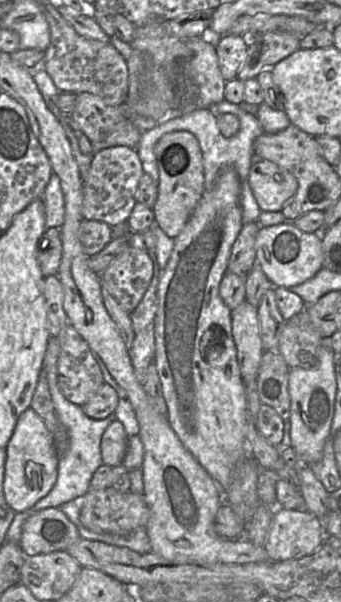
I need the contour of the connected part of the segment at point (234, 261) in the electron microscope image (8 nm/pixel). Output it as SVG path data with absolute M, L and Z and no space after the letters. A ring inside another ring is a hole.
M258 221L243 226L232 246L227 271L241 276L249 274L256 264L256 236L260 228Z

